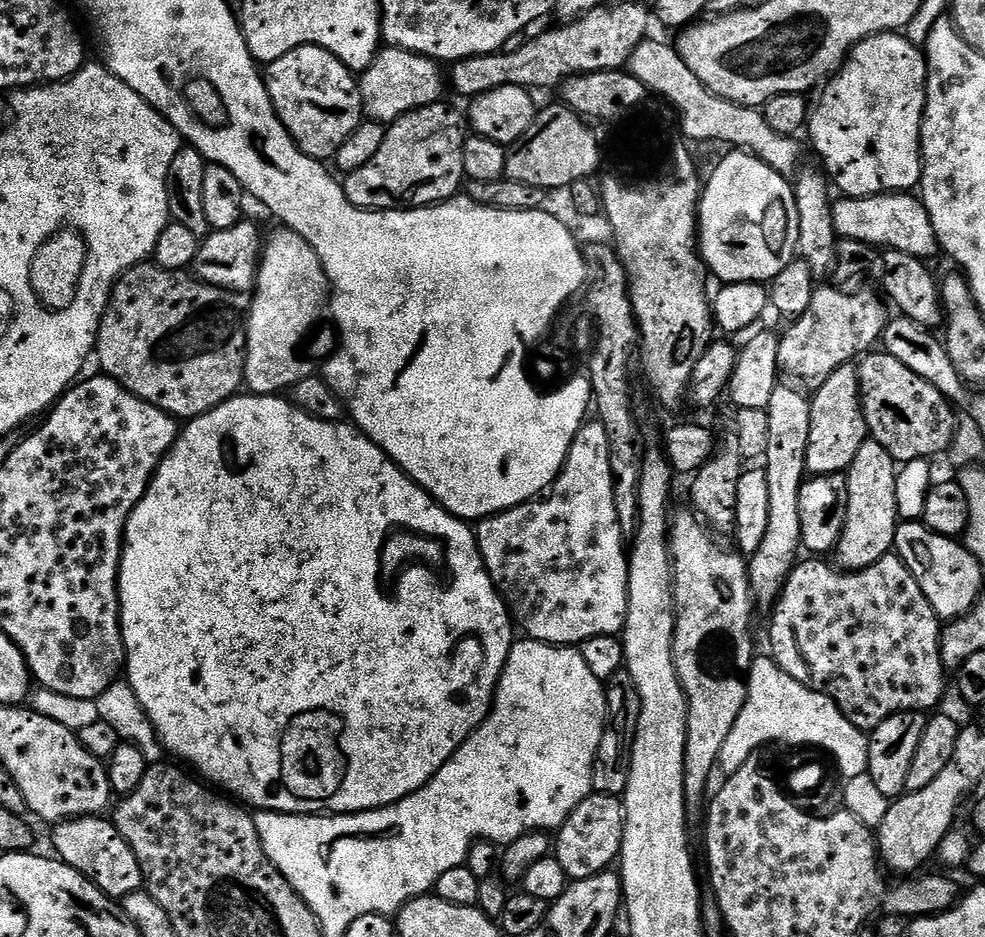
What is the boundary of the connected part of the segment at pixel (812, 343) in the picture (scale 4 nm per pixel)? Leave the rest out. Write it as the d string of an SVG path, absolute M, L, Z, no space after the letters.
M817 287L810 302L810 310L791 321L787 325L788 329L780 336L778 362L781 373L788 375L789 372L793 381L801 380L796 382L808 390L820 388L822 382L834 374L834 370L853 363L861 354L867 353L875 345L872 343L875 340L877 343L883 337L884 326L890 319L890 313L880 305L878 297L872 296L868 300L864 292L855 296L850 292L852 290L829 287Z

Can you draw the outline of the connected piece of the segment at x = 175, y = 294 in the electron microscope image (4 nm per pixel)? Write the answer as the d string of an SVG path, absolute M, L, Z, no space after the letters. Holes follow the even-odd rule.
M154 262L136 264L129 272L125 272L112 288L108 304L104 307L104 316L100 319L100 329L96 335L96 347L94 349L94 360L100 363L99 371L103 375L109 376L111 380L116 380L126 390L130 390L130 394L142 398L142 402L150 402L150 406L158 406L158 410L175 416L177 421L180 422L187 422L193 420L196 416L206 414L212 408L217 408L219 404L226 402L231 396L237 395L241 391L242 385L245 383L244 354L248 350L249 297L242 292L227 292L221 288L215 288L214 286L205 284L199 278L191 280L188 275L187 271L171 272L165 268L159 268ZM187 320L188 341L185 344L164 344Z

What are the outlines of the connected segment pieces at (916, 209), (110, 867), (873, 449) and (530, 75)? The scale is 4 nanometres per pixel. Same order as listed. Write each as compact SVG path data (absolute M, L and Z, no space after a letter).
M906 192L882 196L850 196L833 203L834 230L840 240L857 240L873 249L892 249L919 258L937 255L938 245L934 226L924 201Z
M103 815L80 816L76 820L61 820L51 829L52 844L56 847L55 855L83 874L98 890L113 898L123 898L131 892L144 888L142 866L134 858L134 850L122 838L115 823Z
M874 439L864 441L858 458L847 470L848 509L846 522L840 535L840 541L834 549L835 563L841 569L856 572L874 566L879 559L893 551L896 543L896 526L898 523L898 502L896 501L896 473L898 465L895 460L878 446Z
M613 3L611 6L606 8L595 8L594 10L590 10L587 12L585 16L579 16L576 20L569 20L563 26L564 28L556 29L552 28L549 32L540 32L536 37L534 35L531 38L528 38L525 42L524 46L519 46L518 50L514 51L514 53L506 53L504 51L499 52L491 52L490 54L486 54L485 56L472 56L469 60L458 60L455 61L451 65L452 68L452 76L450 72L450 88L457 92L460 96L468 96L467 98L475 98L477 96L481 96L482 94L486 94L490 90L498 90L502 86L518 86L519 88L526 88L529 90L537 90L536 88L552 88L555 89L557 85L561 83L565 78L569 76L577 76L578 74L582 74L583 72L614 72L620 69L623 69L625 65L631 61L632 51L645 40L645 38L649 35L648 32L648 16L650 20L650 12L643 8L640 4L616 4Z

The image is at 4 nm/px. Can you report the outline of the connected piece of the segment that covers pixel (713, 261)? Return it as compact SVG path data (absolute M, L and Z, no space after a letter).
M743 150L729 151L729 156L724 156L716 164L712 177L707 177L700 193L700 206L698 209L698 251L706 265L707 271L712 272L724 284L737 284L738 282L771 282L775 276L782 274L786 266L797 259L800 247L798 246L798 206L796 205L796 193L789 177L778 174L766 162L762 162L751 152Z

